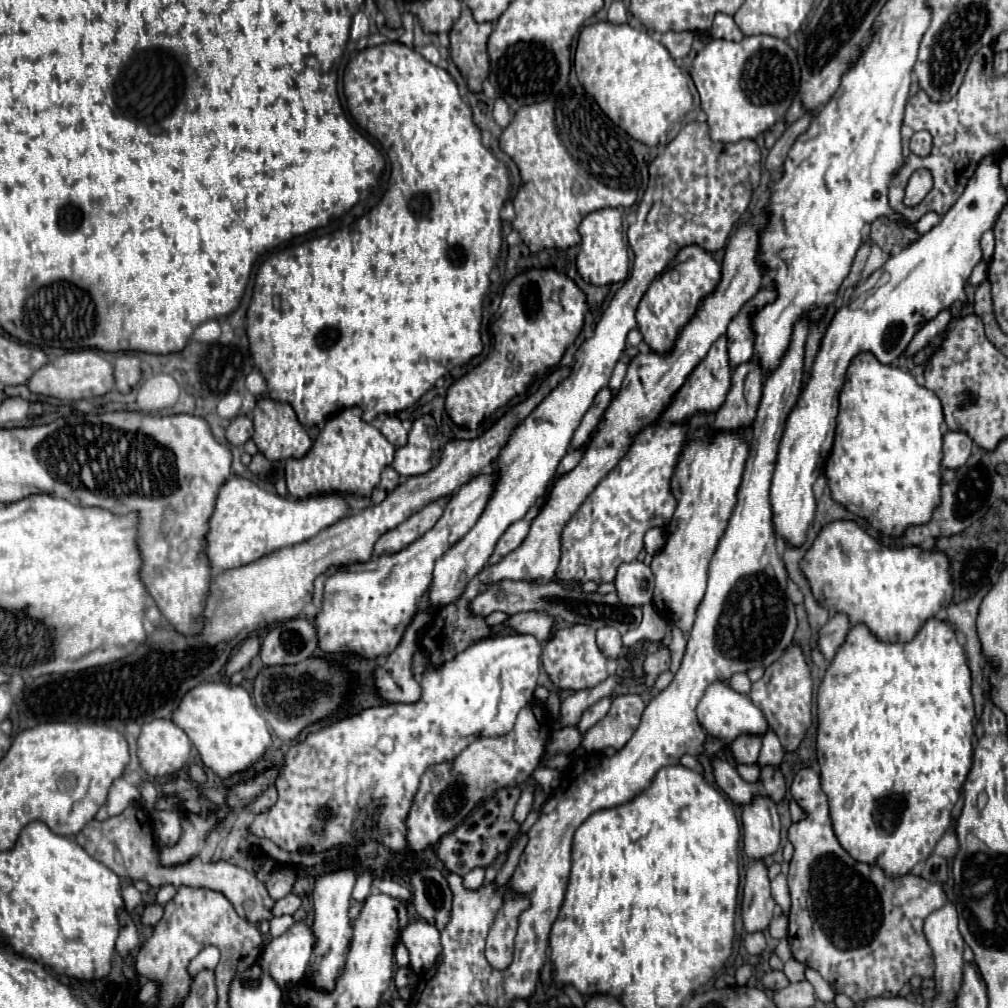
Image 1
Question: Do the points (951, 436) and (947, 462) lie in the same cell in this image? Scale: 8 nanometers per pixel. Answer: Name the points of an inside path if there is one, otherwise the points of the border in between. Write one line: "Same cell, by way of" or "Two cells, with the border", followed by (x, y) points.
Same cell, by way of (956, 449)

